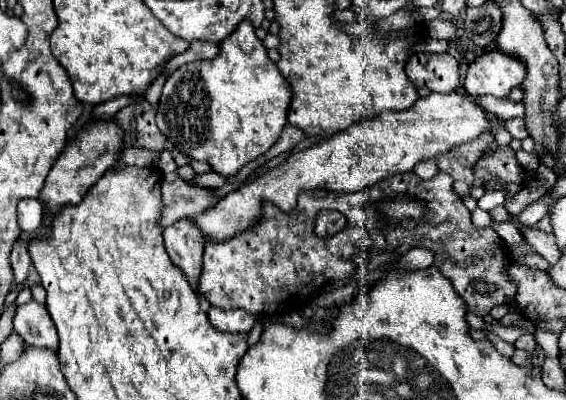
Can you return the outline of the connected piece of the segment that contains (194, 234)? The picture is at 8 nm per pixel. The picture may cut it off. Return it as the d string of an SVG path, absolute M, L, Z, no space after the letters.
M189 218L177 220L169 228L165 228L163 242L171 262L185 274L189 286L193 286L197 292L197 282L201 274L201 256L203 256L199 228L193 226Z

